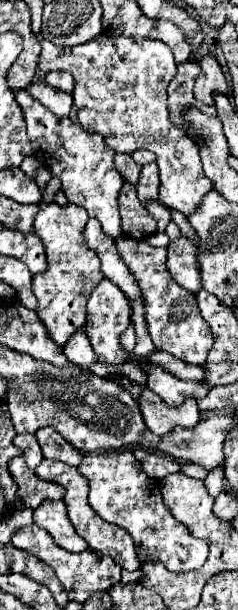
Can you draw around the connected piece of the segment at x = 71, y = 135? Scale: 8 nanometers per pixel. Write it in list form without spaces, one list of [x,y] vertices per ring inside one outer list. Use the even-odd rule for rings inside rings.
[[[28,90],[16,92],[16,102],[20,104],[28,128],[28,138],[32,142],[32,152],[38,160],[48,166],[52,176],[60,178],[62,192],[68,202],[82,206],[88,214],[100,220],[106,234],[120,238],[120,214],[118,214],[118,194],[124,184],[122,176],[114,168],[114,152],[104,144],[100,134],[90,134],[74,124],[70,118],[56,118],[48,108],[44,108]]]

